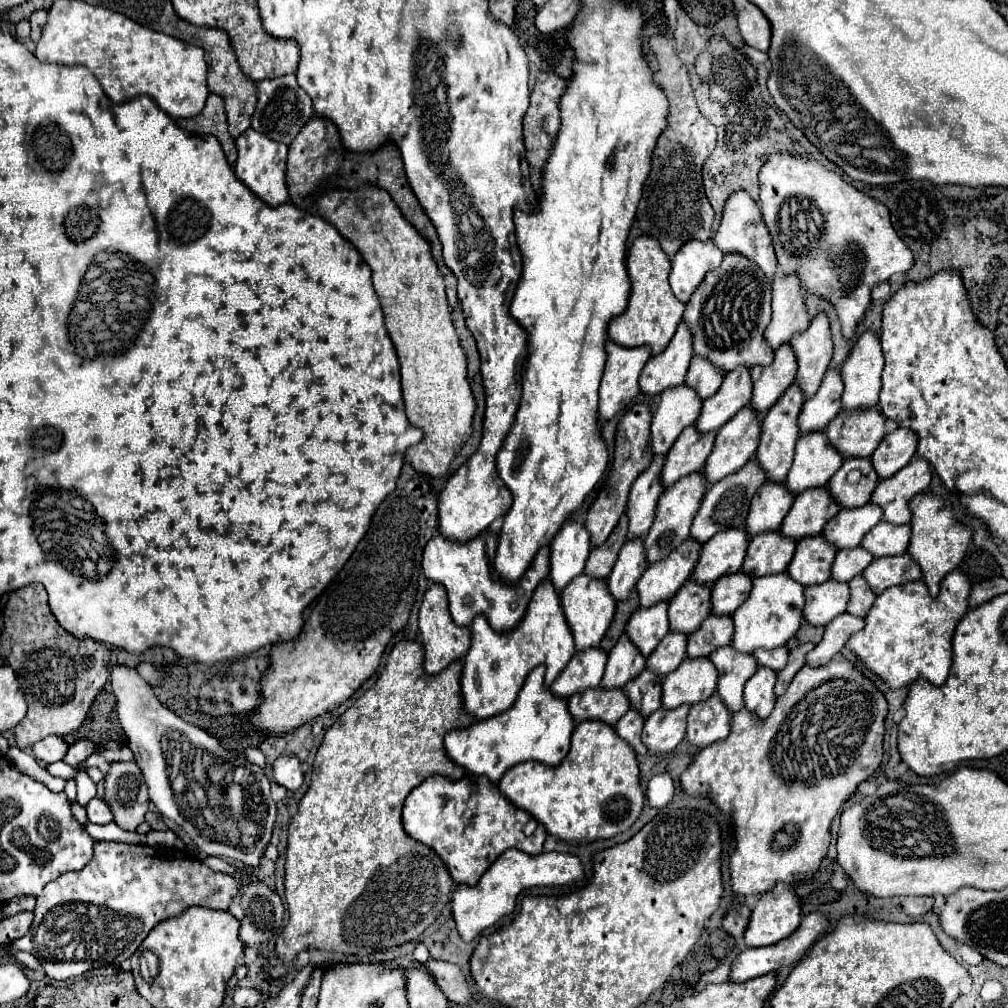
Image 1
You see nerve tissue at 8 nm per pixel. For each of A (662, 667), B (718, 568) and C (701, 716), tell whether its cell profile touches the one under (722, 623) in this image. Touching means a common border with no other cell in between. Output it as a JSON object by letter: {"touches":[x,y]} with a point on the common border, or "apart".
{"A":{"touches":[686,645]},"B":"apart","C":"apart"}

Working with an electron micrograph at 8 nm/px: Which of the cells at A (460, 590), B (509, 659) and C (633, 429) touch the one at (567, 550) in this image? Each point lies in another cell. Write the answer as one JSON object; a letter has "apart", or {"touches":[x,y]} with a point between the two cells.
{"A":{"touches":[549,560]},"B":{"touches":[553,584]},"C":{"touches":[589,535]}}

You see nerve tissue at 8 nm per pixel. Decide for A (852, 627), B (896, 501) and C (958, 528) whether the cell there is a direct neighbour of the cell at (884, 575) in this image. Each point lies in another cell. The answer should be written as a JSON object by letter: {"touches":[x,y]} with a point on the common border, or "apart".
{"A":"apart","B":"apart","C":{"touches":[916,562]}}

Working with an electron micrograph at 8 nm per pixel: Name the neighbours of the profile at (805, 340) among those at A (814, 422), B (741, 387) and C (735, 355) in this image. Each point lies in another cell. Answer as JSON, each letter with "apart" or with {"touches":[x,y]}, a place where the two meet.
{"A":{"touches":[819,384]},"B":"apart","C":"apart"}

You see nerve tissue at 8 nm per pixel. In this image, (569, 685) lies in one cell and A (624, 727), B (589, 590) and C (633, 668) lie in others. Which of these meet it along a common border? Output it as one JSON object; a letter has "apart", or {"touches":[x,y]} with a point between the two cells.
{"A":"apart","B":{"touches":[588,648]},"C":{"touches":[604,669]}}

